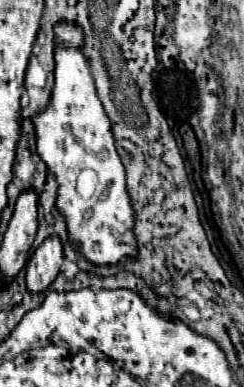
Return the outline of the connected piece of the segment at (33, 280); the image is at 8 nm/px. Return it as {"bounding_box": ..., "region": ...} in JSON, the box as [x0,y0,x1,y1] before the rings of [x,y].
{"bounding_box":[27,235,63,293],"region":[[[57,235],[47,237],[33,253],[27,265],[27,289],[39,293],[47,289],[59,275],[63,265],[63,245]]]}

